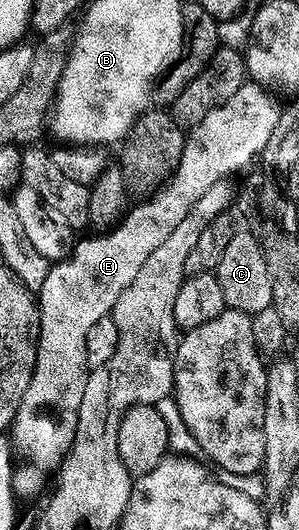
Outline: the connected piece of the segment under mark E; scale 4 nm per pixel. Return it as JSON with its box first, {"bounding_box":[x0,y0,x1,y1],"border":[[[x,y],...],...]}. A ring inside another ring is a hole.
{"bounding_box":[17,82,283,457],"border":[[[246,82],[243,86],[239,86],[239,90],[235,90],[235,94],[231,94],[231,98],[227,98],[227,102],[223,102],[218,108],[211,110],[207,114],[207,118],[203,118],[203,122],[199,122],[194,128],[188,129],[185,137],[185,145],[183,146],[183,154],[179,158],[179,166],[174,170],[172,176],[166,180],[165,186],[160,192],[153,193],[153,195],[148,197],[144,202],[134,203],[129,211],[125,213],[125,217],[123,217],[120,224],[118,224],[116,228],[113,228],[112,231],[93,234],[93,237],[91,237],[90,240],[81,241],[80,239],[74,245],[73,253],[69,256],[68,260],[58,260],[52,267],[50,267],[47,278],[43,278],[43,286],[39,289],[39,303],[41,305],[41,336],[37,340],[37,365],[33,371],[31,386],[27,386],[27,394],[23,394],[23,402],[17,411],[21,416],[21,424],[33,424],[33,428],[21,428],[21,432],[29,432],[29,436],[33,436],[33,440],[41,440],[41,452],[48,452],[49,457],[58,456],[57,452],[65,454],[70,446],[70,440],[74,433],[74,421],[77,418],[77,407],[80,404],[80,399],[83,398],[87,373],[90,371],[90,366],[87,362],[85,339],[91,330],[91,326],[95,326],[95,322],[99,322],[99,318],[103,318],[112,313],[113,307],[116,304],[116,299],[119,298],[121,292],[127,288],[132,279],[135,278],[135,274],[139,273],[139,268],[143,266],[145,259],[150,256],[151,252],[154,251],[177,226],[179,226],[183,221],[183,218],[187,216],[189,208],[195,206],[195,197],[203,195],[208,188],[222,178],[236,173],[237,171],[234,167],[234,161],[245,161],[245,156],[249,156],[249,152],[255,153],[256,157],[262,155],[264,148],[273,136],[273,131],[276,130],[277,124],[281,123],[283,119],[282,109],[277,109],[275,103],[277,102],[270,96],[270,93],[259,87],[258,84]],[[57,418],[62,418],[62,425],[58,424]]]}

